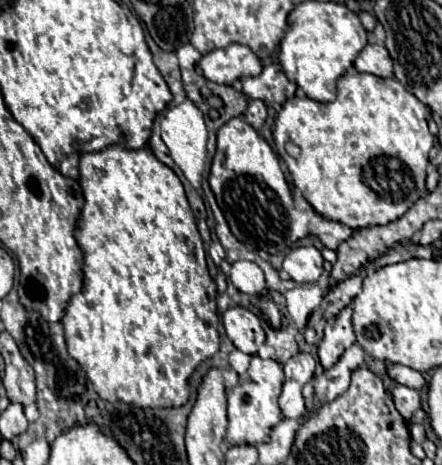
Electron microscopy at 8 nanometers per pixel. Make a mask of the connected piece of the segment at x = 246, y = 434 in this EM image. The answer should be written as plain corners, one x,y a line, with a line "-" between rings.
251,357
251,365
247,373
239,377
239,383
227,393
227,435
225,441
229,445
261,445
269,441
271,429
283,419
281,409
277,405
281,385
283,385
283,367
279,367
273,359

